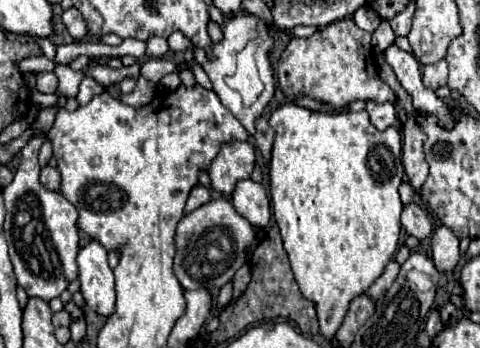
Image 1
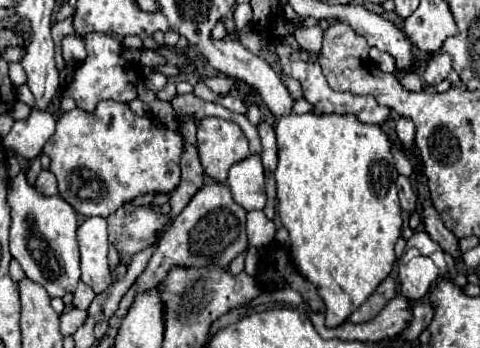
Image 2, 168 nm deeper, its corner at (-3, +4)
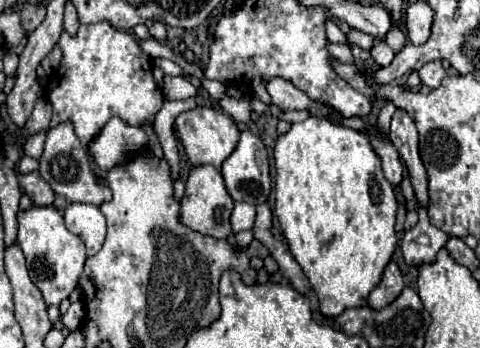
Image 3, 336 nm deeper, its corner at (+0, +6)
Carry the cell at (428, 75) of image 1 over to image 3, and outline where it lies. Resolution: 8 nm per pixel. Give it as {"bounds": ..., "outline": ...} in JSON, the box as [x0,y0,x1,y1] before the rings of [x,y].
{"bounds":[418,61,446,89],"outline":[[[430,61],[430,63],[426,63],[418,73],[420,73],[422,85],[428,85],[430,89],[440,87],[442,79],[446,77],[446,71],[442,67],[442,61]]]}

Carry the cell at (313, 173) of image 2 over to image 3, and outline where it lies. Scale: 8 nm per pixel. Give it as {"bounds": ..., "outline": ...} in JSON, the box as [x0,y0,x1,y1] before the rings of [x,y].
{"bounds":[274,115,398,317],"outline":[[[310,115],[306,121],[294,123],[288,133],[278,137],[274,161],[274,215],[280,221],[292,257],[298,261],[318,295],[320,313],[336,317],[350,307],[364,307],[370,291],[380,283],[398,241],[394,231],[398,201],[368,137],[354,129],[334,125],[328,119]]]}

